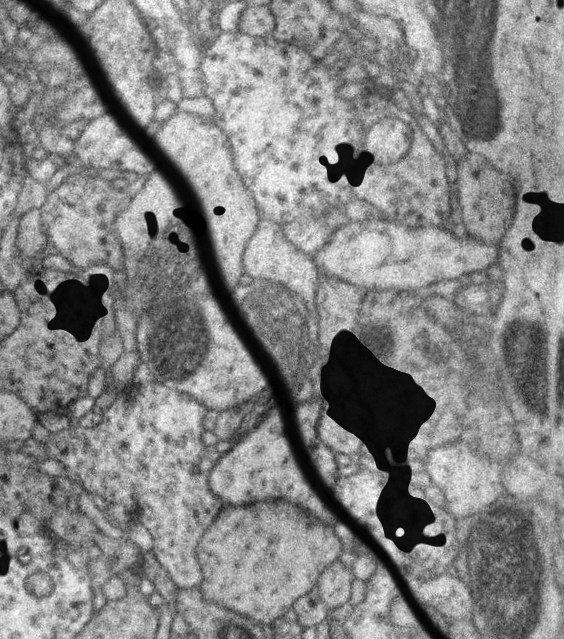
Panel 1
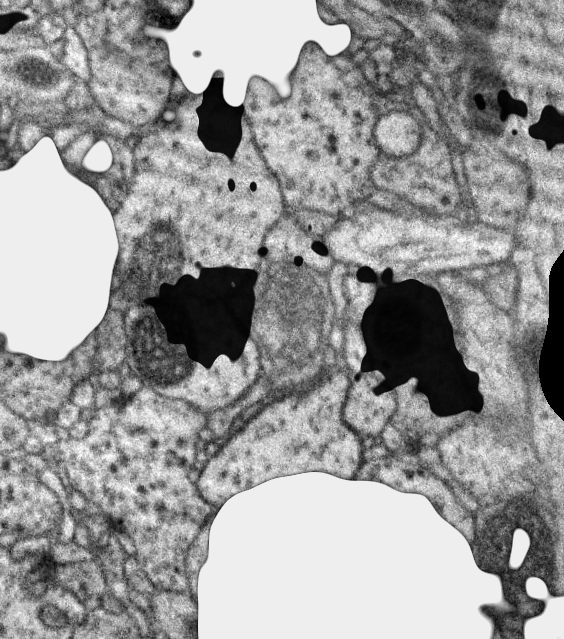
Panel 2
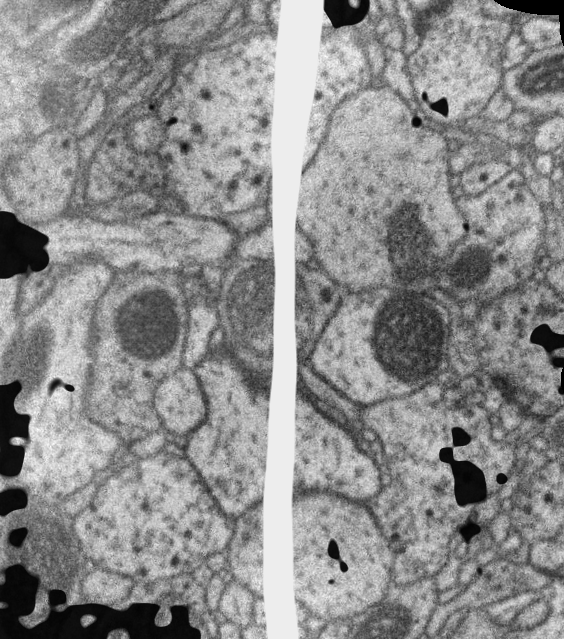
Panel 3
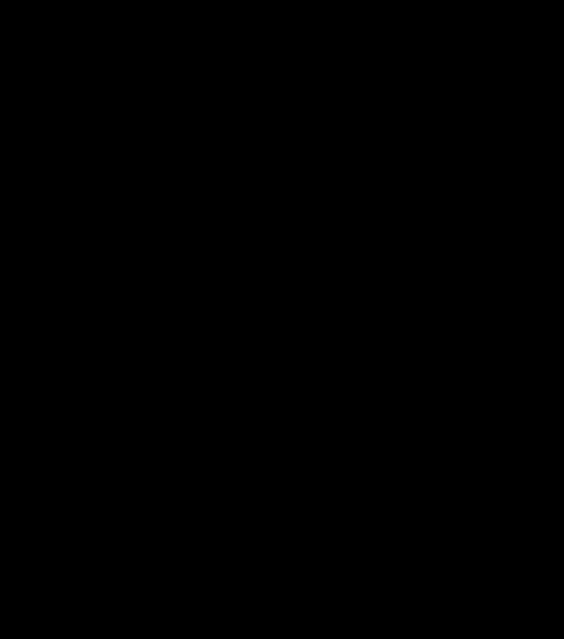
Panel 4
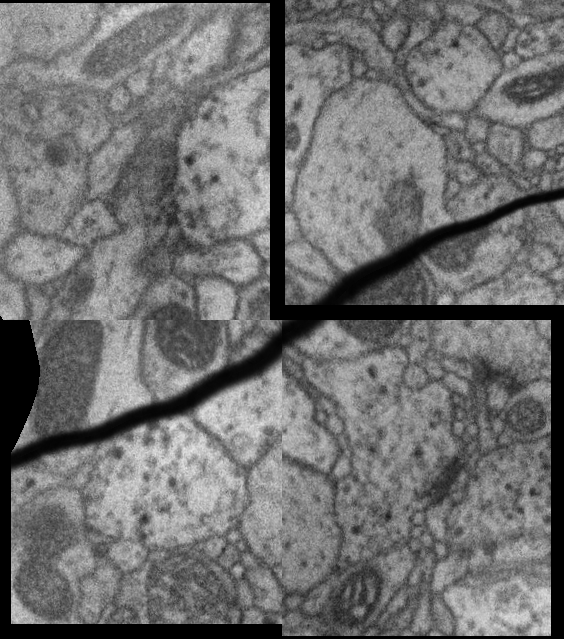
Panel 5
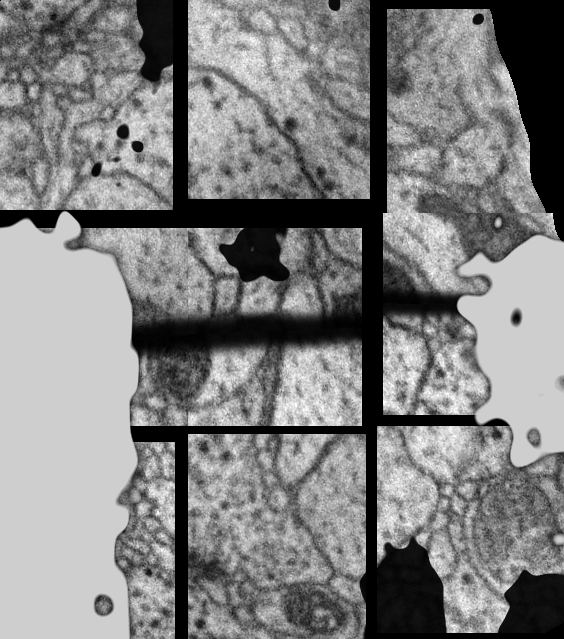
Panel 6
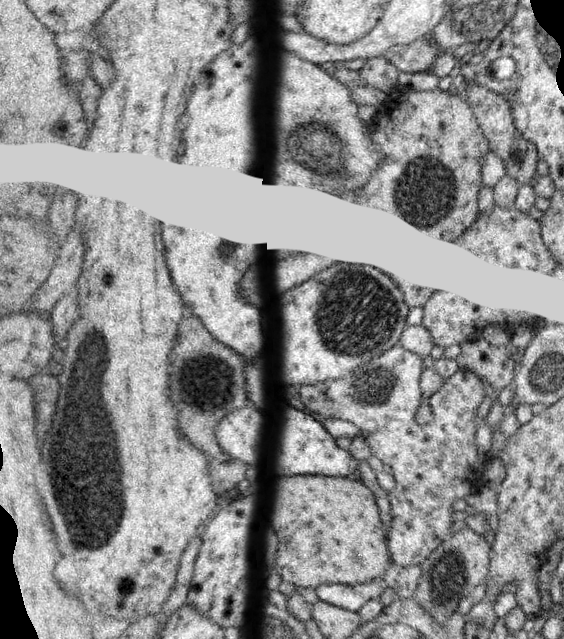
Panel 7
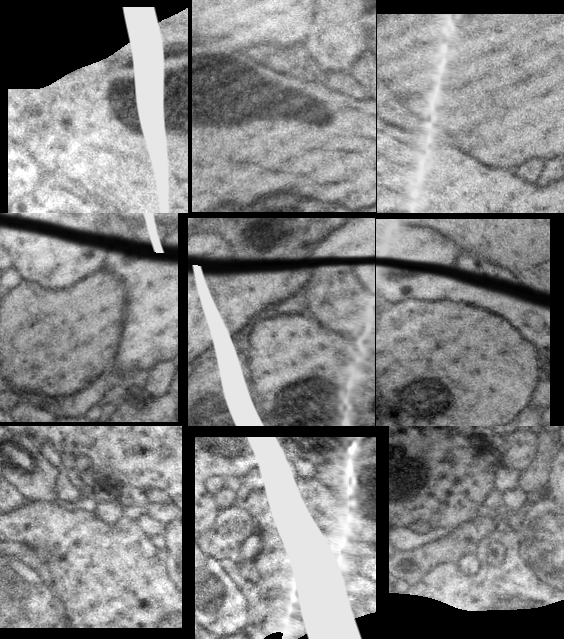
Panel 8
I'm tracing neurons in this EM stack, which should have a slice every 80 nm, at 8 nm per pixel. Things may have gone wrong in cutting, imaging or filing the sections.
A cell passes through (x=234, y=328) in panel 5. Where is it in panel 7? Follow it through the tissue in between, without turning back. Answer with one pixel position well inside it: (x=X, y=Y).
(x=237, y=164)

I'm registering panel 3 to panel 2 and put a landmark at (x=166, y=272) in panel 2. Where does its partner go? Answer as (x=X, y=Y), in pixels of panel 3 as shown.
(x=405, y=272)

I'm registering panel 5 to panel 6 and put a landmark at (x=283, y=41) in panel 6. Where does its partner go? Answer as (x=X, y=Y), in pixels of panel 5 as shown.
(x=136, y=95)

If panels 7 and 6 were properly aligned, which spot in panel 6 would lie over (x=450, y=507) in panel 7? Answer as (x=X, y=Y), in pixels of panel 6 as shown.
(x=250, y=564)

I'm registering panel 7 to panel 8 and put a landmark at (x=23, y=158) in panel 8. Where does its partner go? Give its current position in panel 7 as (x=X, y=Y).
(x=169, y=621)

